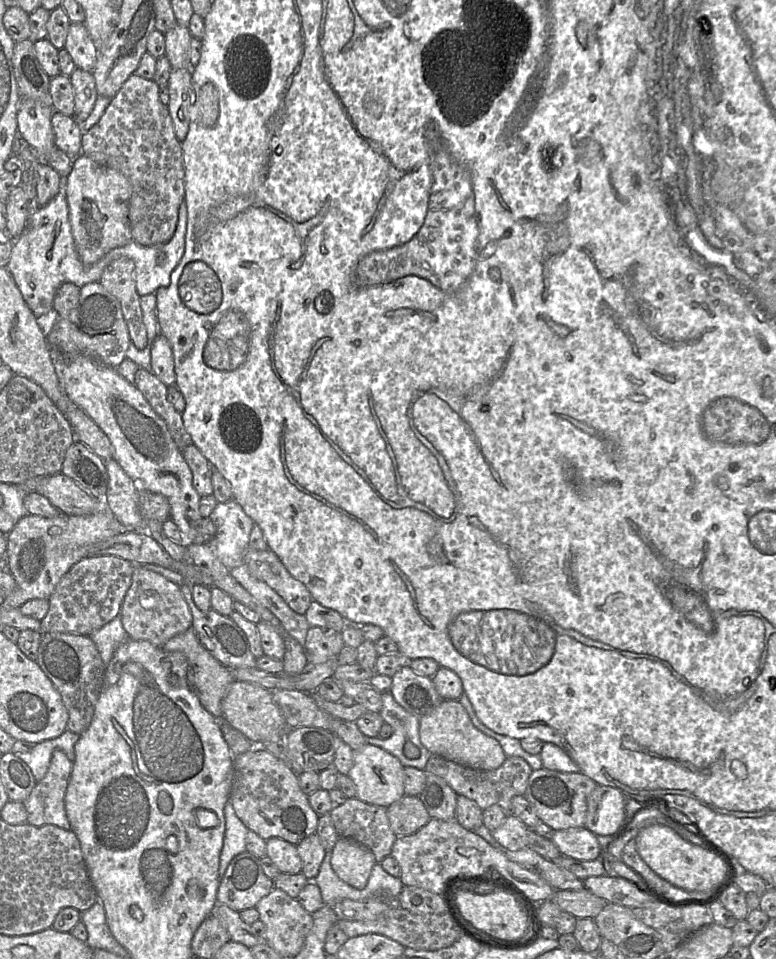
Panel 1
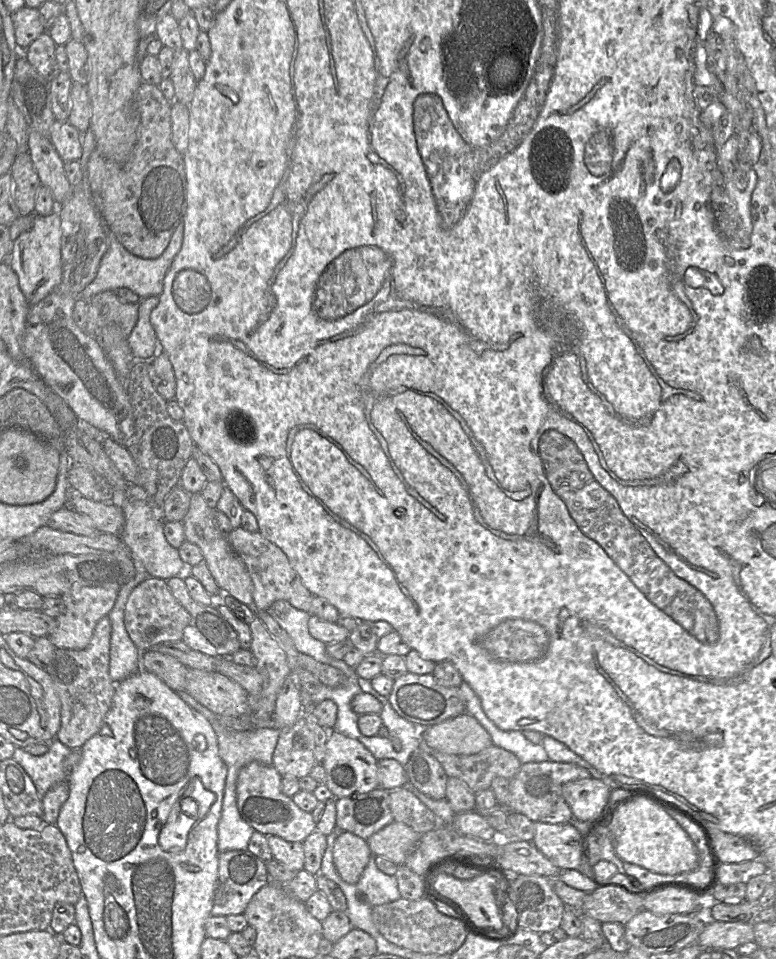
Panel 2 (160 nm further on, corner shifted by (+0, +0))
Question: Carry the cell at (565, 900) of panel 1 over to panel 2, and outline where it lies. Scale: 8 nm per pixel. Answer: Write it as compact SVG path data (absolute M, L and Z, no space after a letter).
M599 885L587 895L580 909L601 923L618 922L625 925L644 910L644 896L632 893L618 885Z

